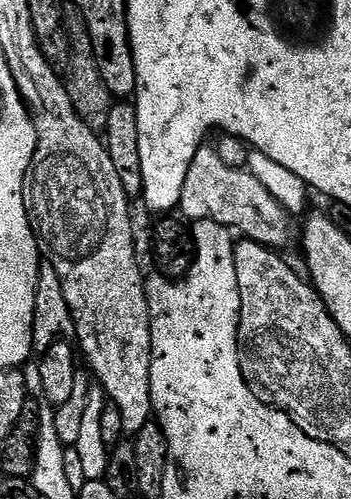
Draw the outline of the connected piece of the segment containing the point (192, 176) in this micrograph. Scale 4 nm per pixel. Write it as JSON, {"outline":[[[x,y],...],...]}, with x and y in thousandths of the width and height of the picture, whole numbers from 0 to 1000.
{"outline":[[[607,295],[564,299],[556,319],[544,319],[544,335],[533,335],[533,351],[521,359],[510,427],[538,447],[635,447],[689,477],[718,483],[726,491],[749,491],[758,499],[843,501],[852,491],[852,451],[849,445],[846,451],[835,445],[843,443],[838,429],[821,427],[707,337],[672,339],[647,333]]]}

